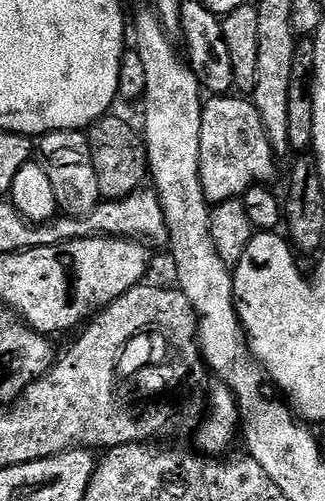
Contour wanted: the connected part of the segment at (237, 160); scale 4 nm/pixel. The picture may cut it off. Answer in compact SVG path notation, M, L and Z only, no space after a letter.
M213 95L201 106L199 171L205 200L210 203L240 198L253 186L269 183L277 173L273 148L252 100L233 96Z

